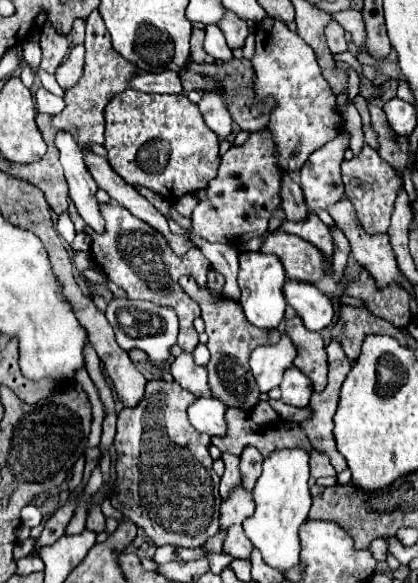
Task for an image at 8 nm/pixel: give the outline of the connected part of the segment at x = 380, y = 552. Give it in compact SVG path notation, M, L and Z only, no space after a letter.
M381 538L373 540L371 546L369 546L369 552L375 556L377 562L383 562L387 558L387 544L385 544L385 540L381 540Z

